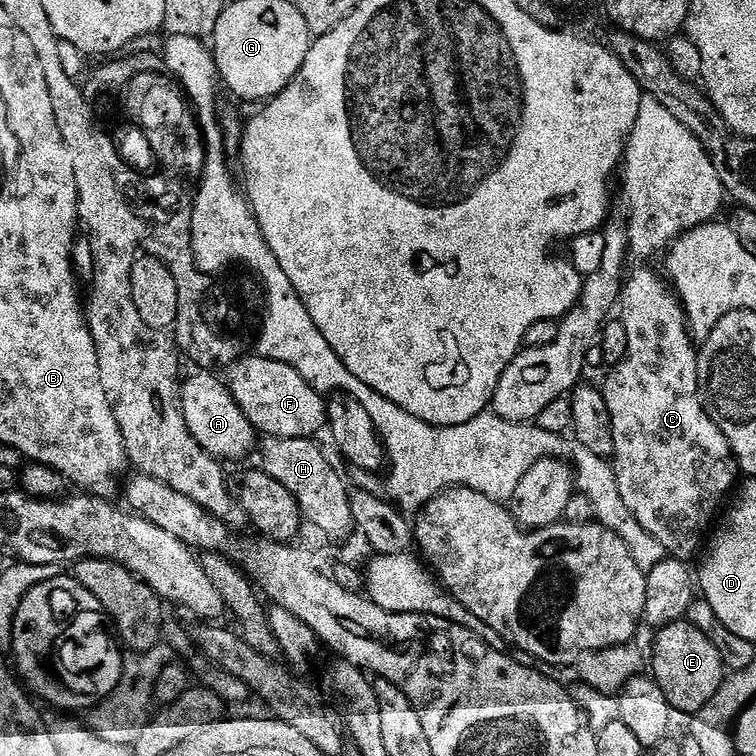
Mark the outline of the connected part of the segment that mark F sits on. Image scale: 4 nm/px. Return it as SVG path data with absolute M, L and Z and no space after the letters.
M259 354L245 355L230 369L226 383L232 390L232 397L242 406L246 418L265 437L309 438L319 437L328 422L328 406L325 397L290 366L262 358Z

